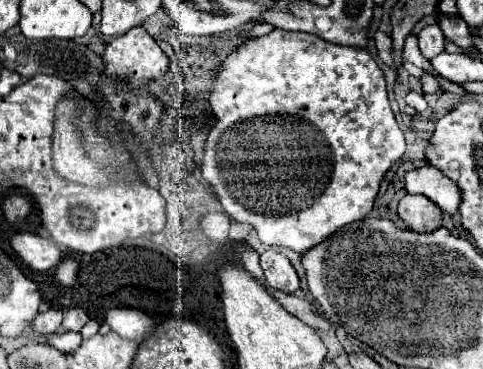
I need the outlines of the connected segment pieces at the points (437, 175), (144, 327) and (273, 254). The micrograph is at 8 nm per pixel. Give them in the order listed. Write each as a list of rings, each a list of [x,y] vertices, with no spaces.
[[[424,164],[422,168],[410,170],[406,174],[406,190],[410,194],[422,194],[440,206],[442,212],[456,214],[462,202],[458,192],[458,184],[454,184],[446,174],[438,172],[432,164]]]
[[[110,308],[106,314],[106,324],[122,338],[138,344],[154,330],[154,320],[136,308]]]
[[[266,250],[260,254],[260,264],[264,270],[266,282],[272,288],[286,292],[286,294],[294,294],[300,288],[298,274],[284,254],[280,254],[276,250]]]

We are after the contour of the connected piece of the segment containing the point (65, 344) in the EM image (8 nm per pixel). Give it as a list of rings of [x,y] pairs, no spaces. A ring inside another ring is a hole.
[[[60,332],[60,338],[48,338],[46,344],[58,348],[60,352],[74,352],[82,344],[82,336],[78,332]]]

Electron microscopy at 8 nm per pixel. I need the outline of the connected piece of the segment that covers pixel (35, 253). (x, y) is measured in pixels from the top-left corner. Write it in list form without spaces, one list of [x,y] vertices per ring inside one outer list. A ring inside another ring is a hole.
[[[30,232],[14,234],[10,246],[24,266],[38,272],[52,270],[62,258],[62,250],[50,238],[42,238]]]

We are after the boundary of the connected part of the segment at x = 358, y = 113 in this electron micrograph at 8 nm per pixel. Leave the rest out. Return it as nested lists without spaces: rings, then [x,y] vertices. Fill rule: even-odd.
[[[274,28],[266,36],[248,38],[246,42],[242,42],[232,54],[226,56],[226,60],[222,62],[222,68],[216,72],[216,80],[212,82],[212,88],[208,94],[208,104],[214,114],[214,124],[208,132],[206,146],[204,146],[204,156],[202,156],[202,166],[200,166],[202,176],[214,188],[220,204],[224,206],[224,212],[236,222],[254,226],[254,230],[258,232],[258,238],[268,246],[286,246],[296,252],[306,252],[318,242],[322,242],[326,236],[340,230],[342,226],[354,220],[366,218],[374,206],[376,194],[380,190],[380,184],[386,172],[392,168],[396,160],[402,158],[404,148],[406,148],[404,134],[398,128],[390,102],[388,102],[384,74],[374,62],[374,58],[366,50],[330,44],[308,32],[288,32],[288,30]]]

